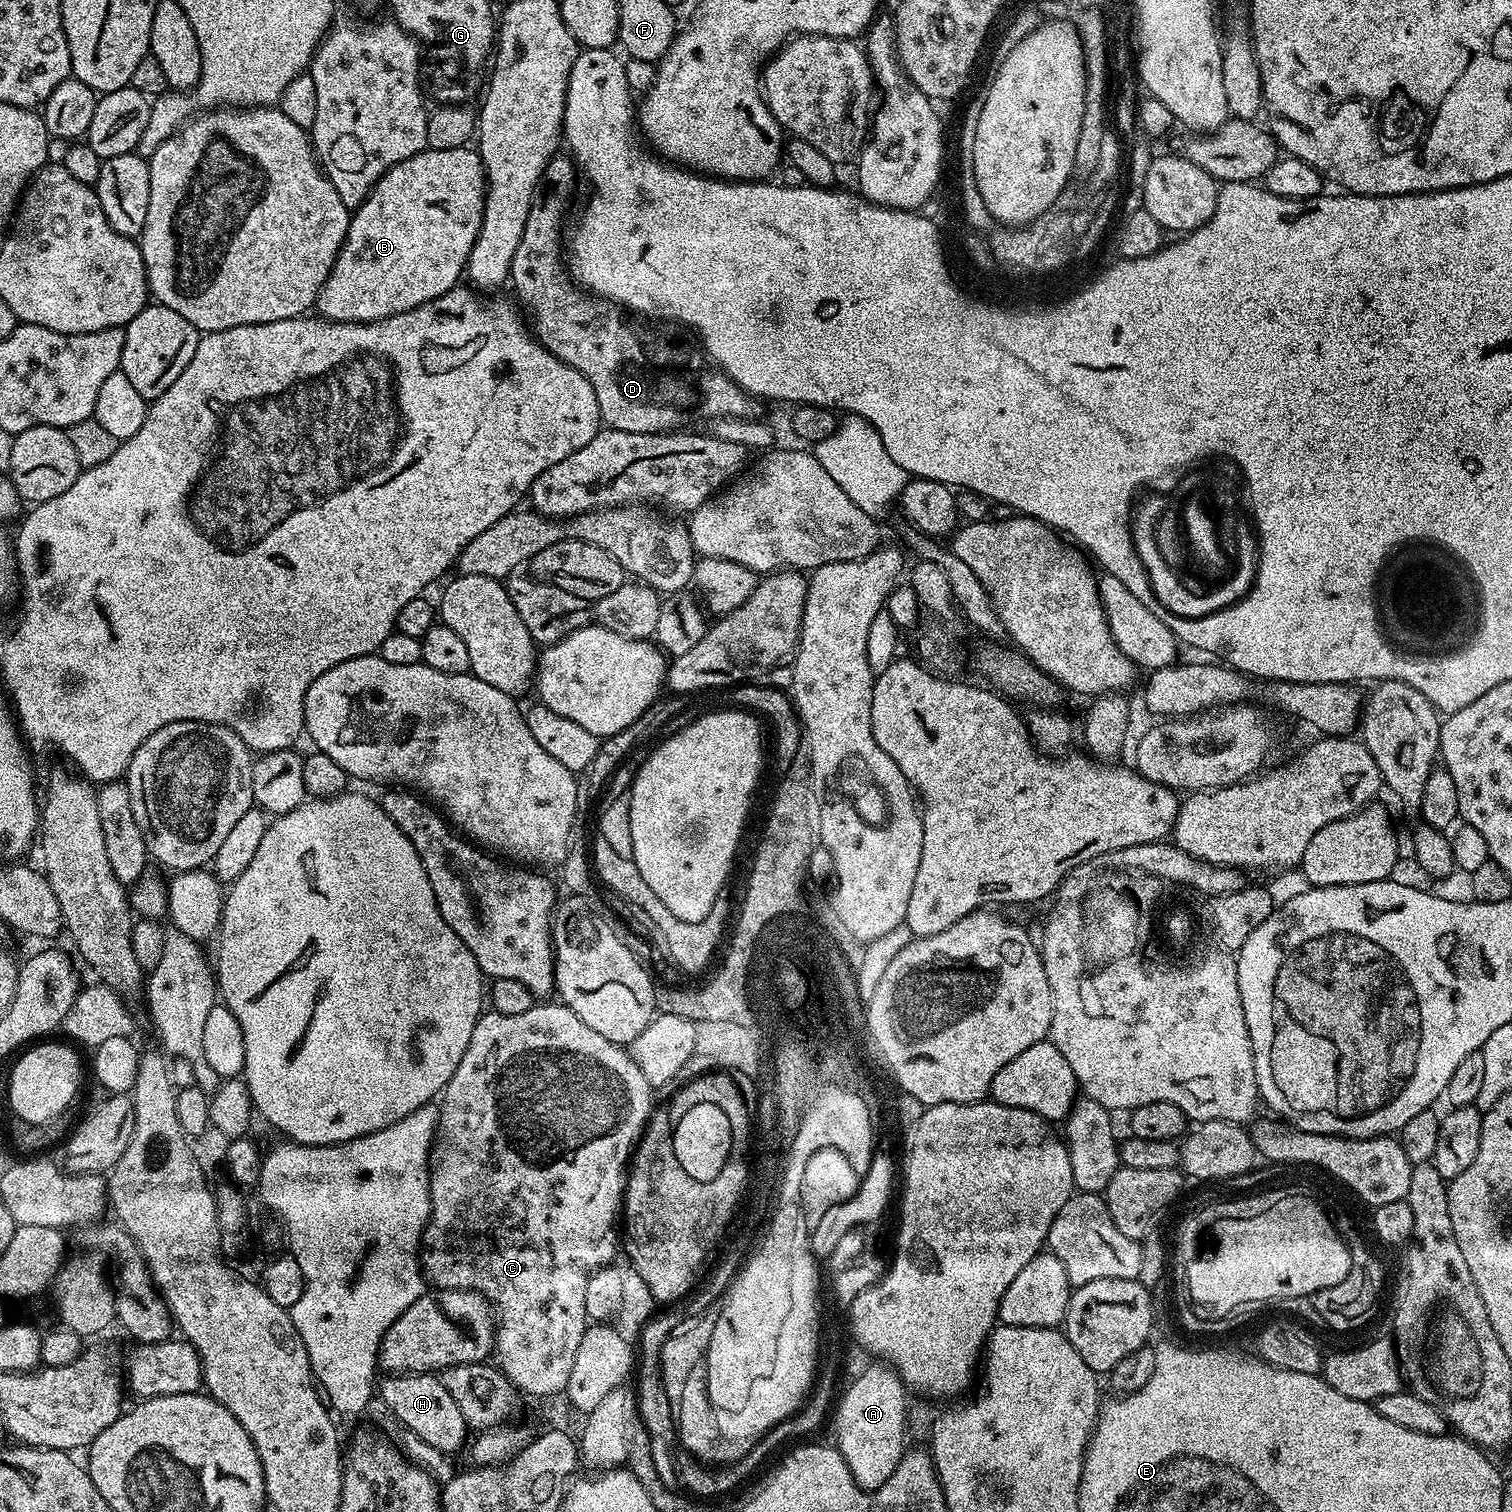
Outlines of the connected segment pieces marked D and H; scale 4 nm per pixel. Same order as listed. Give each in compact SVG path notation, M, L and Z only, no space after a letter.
M557 154L548 159L546 170L542 170L542 178L530 202L530 214L526 214L522 242L518 242L518 250L514 250L510 288L516 291L515 299L519 307L530 317L531 331L541 346L586 377L594 390L594 398L598 398L601 421L614 430L664 434L681 426L695 425L692 424L695 420L711 422L716 419L746 420L759 417L761 401L744 392L729 376L710 366L705 353L691 335L672 326L647 328L644 324L635 324L627 320L632 318L619 307L581 290L573 283L562 255L562 237L565 235L564 219L568 216L568 203L576 192L576 180L578 169L571 155Z
M426 1372L388 1374L378 1384L378 1400L381 1400L418 1439L440 1452L456 1452L470 1436L470 1429L462 1418L462 1410L454 1398L442 1386L439 1375Z

